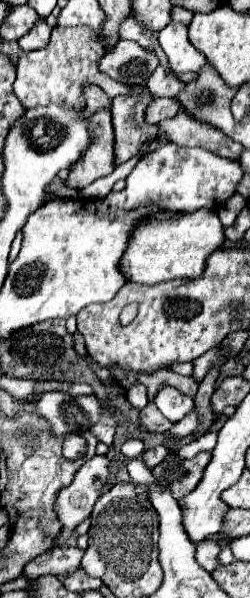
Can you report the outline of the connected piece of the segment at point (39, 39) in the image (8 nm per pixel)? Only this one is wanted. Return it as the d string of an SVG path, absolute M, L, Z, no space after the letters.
M37 20L37 24L31 28L31 32L27 32L23 38L19 38L19 46L29 52L35 48L45 48L45 44L49 44L49 36L51 36L51 26L45 24L45 20Z

